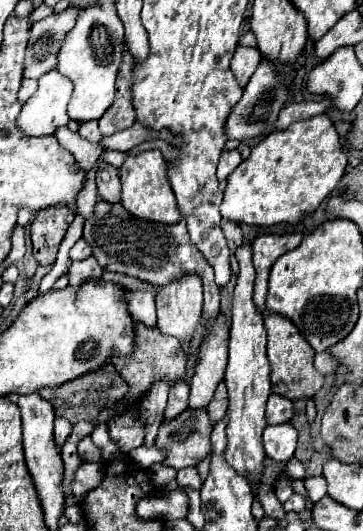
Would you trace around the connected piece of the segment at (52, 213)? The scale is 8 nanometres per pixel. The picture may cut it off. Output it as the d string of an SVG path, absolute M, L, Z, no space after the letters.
M55 204L53 208L37 212L31 224L31 240L33 240L33 256L41 266L55 262L59 244L73 218L75 218L73 208L65 204Z

